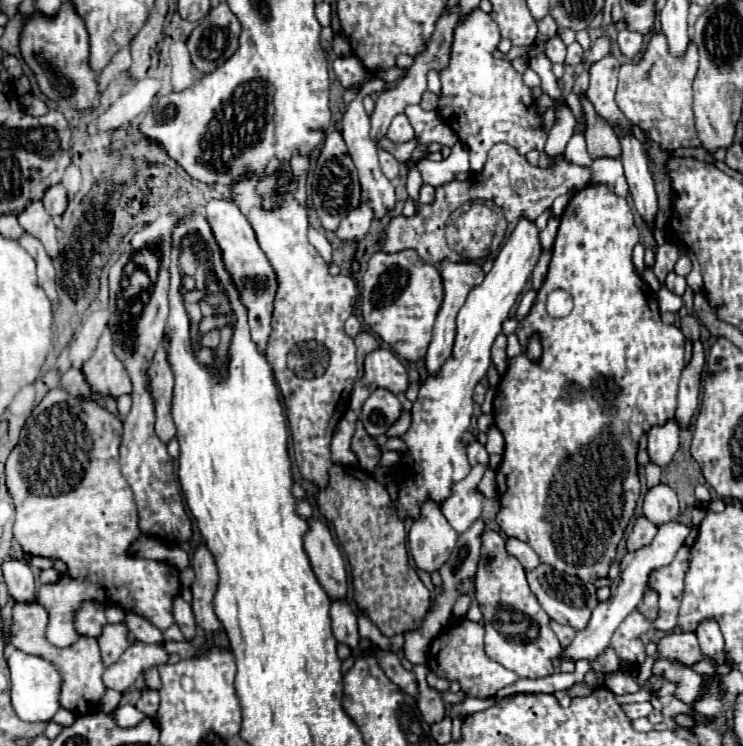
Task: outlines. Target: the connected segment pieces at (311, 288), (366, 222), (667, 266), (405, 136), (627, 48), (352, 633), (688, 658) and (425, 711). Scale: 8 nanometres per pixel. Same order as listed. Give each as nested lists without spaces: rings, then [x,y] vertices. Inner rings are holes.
[[[240,176],[232,182],[232,202],[244,212],[248,222],[252,224],[258,244],[268,256],[276,276],[278,276],[278,294],[274,300],[274,316],[272,316],[272,336],[268,344],[268,362],[274,368],[276,382],[280,386],[286,414],[288,414],[288,428],[292,434],[294,444],[294,458],[302,472],[302,476],[318,486],[328,484],[328,468],[332,466],[330,458],[330,440],[334,426],[340,422],[348,408],[348,398],[352,392],[352,386],[358,378],[356,368],[356,346],[350,336],[344,332],[344,322],[352,314],[356,304],[356,286],[350,276],[330,276],[328,266],[324,264],[322,256],[316,252],[316,248],[308,242],[308,212],[306,208],[296,200],[294,192],[276,192],[276,206],[264,208],[260,204],[260,196],[256,196],[256,176]]]
[[[362,200],[360,208],[354,208],[344,218],[344,222],[340,224],[340,228],[336,230],[336,236],[340,240],[360,240],[368,232],[372,218],[374,218],[372,208],[368,208],[368,204],[364,204],[364,200]]]
[[[670,242],[658,246],[658,250],[656,250],[656,264],[652,268],[656,278],[658,278],[658,282],[664,282],[666,274],[674,270],[674,264],[680,257],[679,252],[678,246],[674,246]]]
[[[398,114],[398,116],[392,120],[386,138],[390,138],[392,142],[408,142],[408,140],[414,138],[414,128],[410,126],[406,114]]]
[[[624,28],[618,32],[618,46],[628,58],[634,58],[636,54],[640,54],[640,50],[644,46],[644,36],[640,32],[632,32],[632,30]]]
[[[332,600],[332,604],[330,604],[330,620],[332,620],[334,638],[336,638],[338,642],[342,642],[342,644],[348,644],[352,650],[358,648],[356,614],[354,614],[352,608],[348,606],[348,602],[336,604],[336,600]]]
[[[670,632],[658,640],[658,658],[694,664],[702,660],[700,646],[694,632]]]
[[[413,668],[412,671],[416,676],[419,688],[418,708],[422,712],[422,718],[428,724],[440,722],[446,716],[446,708],[444,708],[444,700],[442,694],[434,688],[430,688],[426,682],[426,675],[429,668]]]

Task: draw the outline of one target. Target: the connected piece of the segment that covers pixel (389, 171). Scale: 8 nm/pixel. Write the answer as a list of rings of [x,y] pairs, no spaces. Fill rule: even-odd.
[[[378,146],[378,154],[380,154],[380,166],[382,166],[382,172],[386,178],[396,178],[398,176],[398,170],[400,170],[400,162],[390,154],[390,152],[384,152],[384,148]]]

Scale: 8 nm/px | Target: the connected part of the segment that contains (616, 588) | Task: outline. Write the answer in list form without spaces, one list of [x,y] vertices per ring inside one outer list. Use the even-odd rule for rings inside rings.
[[[668,522],[668,524],[662,524],[662,526],[658,528],[656,538],[654,538],[648,546],[644,546],[644,548],[640,548],[640,550],[636,550],[636,552],[628,552],[628,554],[622,558],[622,562],[620,562],[620,576],[618,576],[618,580],[612,582],[612,586],[610,586],[610,590],[612,590],[610,598],[608,598],[606,602],[600,602],[600,604],[594,608],[588,626],[576,634],[576,638],[572,640],[572,644],[570,644],[568,648],[564,648],[564,652],[562,652],[560,658],[570,658],[570,660],[586,658],[586,660],[594,660],[594,658],[610,644],[610,638],[612,638],[614,630],[620,626],[620,622],[622,622],[632,610],[636,610],[636,606],[638,606],[640,600],[644,598],[648,574],[650,574],[652,570],[662,568],[662,566],[666,566],[666,564],[672,562],[676,550],[684,544],[688,532],[690,532],[688,526],[684,526],[684,524],[680,524],[680,522]]]

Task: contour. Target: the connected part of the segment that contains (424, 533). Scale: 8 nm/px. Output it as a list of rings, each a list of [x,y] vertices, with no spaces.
[[[434,502],[422,506],[422,516],[412,522],[408,532],[408,546],[416,566],[428,574],[444,564],[444,548],[454,548],[456,532],[442,516]]]

